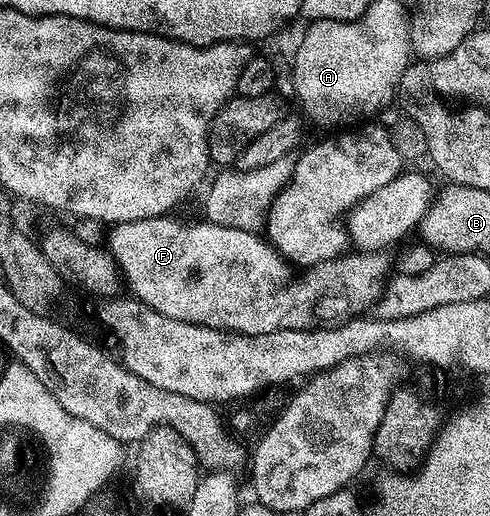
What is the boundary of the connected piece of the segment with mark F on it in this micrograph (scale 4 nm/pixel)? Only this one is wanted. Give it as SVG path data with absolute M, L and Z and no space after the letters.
M162 216L118 222L110 230L113 231L109 234L107 249L121 270L124 285L133 289L134 299L171 320L215 326L235 334L270 334L280 330L319 330L326 326L340 326L342 322L362 317L368 311L365 309L373 301L378 301L387 280L386 255L381 252L342 253L336 258L304 267L298 273L301 275L293 278L294 267L260 233L217 226L206 220L200 220L194 226L184 226L173 216Z

